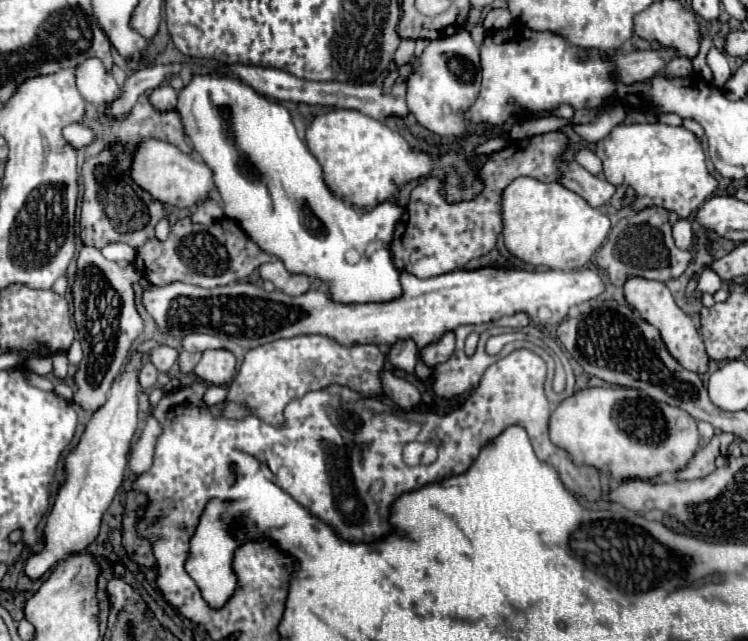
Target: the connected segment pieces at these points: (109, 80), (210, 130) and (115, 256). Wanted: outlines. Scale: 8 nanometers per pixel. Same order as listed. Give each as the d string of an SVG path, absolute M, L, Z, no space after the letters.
M99 58L83 60L75 68L75 82L81 96L97 108L105 108L119 96L119 86L113 74L105 68Z
M209 72L191 74L191 80L179 90L177 112L195 152L213 170L217 190L225 204L225 216L239 222L239 226L255 244L261 246L261 250L277 256L291 274L305 274L325 282L329 298L339 304L391 302L403 296L399 282L401 272L393 264L391 252L377 250L371 256L365 252L367 244L375 238L389 244L403 214L403 206L391 198L369 212L357 212L353 206L333 196L325 186L319 162L297 136L291 114L283 104L257 94L249 84L233 74Z
M109 244L101 252L107 260L113 260L113 262L133 262L137 256L137 250L125 244Z

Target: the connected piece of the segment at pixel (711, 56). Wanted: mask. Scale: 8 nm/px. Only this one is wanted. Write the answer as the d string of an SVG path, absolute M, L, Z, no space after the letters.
M711 48L709 50L709 54L707 54L707 64L711 66L711 70L713 70L713 76L715 76L715 82L713 82L713 86L715 88L723 88L725 86L725 82L731 78L731 68L729 68L729 62L727 62L727 56L721 52L721 50L717 50L717 48Z

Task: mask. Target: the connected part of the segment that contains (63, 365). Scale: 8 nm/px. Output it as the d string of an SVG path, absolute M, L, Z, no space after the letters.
M53 354L51 356L51 360L53 360L53 378L57 378L57 380L65 380L67 376L69 376L69 364L67 364L67 354Z

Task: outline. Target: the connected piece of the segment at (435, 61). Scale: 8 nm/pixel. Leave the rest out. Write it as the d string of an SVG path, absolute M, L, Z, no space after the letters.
M459 30L449 38L429 42L421 56L411 56L411 72L407 76L407 108L421 126L439 136L463 136L467 124L463 112L477 100L481 88L479 48L469 32Z

